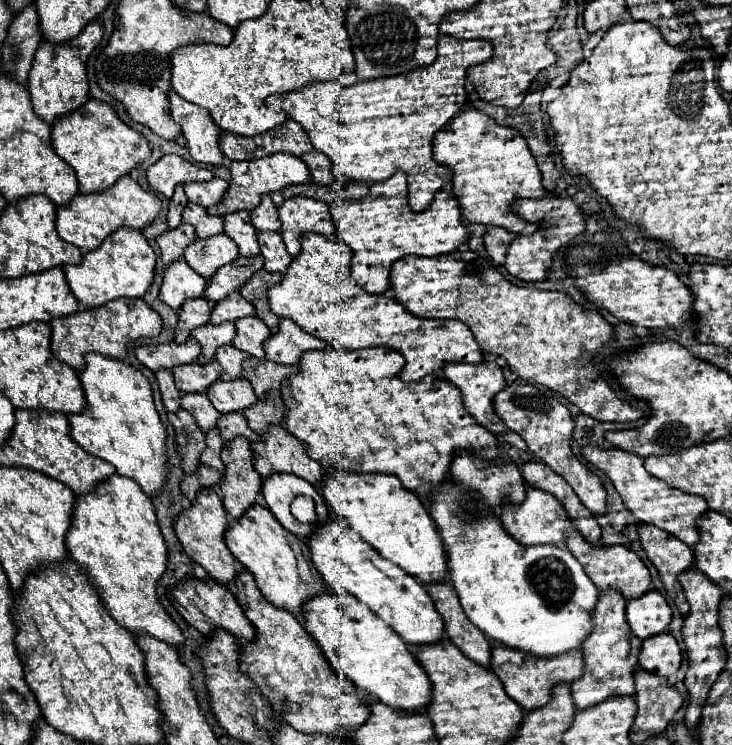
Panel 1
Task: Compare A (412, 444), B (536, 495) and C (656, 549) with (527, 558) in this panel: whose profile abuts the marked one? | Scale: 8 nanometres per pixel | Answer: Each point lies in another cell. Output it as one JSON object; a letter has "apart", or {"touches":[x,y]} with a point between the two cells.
{"A":{"touches":[436,487]},"B":{"touches":[517,540]},"C":"apart"}

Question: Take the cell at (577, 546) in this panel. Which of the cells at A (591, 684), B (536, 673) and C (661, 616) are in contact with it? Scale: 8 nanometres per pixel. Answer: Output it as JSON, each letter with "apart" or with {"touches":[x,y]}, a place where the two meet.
{"A":{"touches":[617,589]},"B":"apart","C":{"touches":[639,596]}}

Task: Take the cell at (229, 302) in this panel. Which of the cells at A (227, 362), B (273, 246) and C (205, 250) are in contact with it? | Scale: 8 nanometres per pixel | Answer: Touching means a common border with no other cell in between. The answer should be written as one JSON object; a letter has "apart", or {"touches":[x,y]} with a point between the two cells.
{"A":"apart","B":"apart","C":"apart"}

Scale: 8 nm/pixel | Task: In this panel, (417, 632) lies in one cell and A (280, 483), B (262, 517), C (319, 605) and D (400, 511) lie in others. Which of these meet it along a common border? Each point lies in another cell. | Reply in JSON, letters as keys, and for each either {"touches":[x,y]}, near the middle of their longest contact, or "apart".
{"A":{"touches":[315,528]},"B":{"touches":[314,564]},"C":{"touches":[372,612]},"D":{"touches":[379,552]}}

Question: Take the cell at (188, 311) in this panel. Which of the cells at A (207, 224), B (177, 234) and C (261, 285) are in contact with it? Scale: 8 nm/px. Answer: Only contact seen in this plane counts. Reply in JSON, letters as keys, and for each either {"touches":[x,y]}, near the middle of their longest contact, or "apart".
{"A":"apart","B":"apart","C":"apart"}

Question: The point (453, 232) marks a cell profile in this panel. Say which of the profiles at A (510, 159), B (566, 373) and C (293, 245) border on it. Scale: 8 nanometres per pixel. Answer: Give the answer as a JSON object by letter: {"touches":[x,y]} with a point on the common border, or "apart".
{"A":{"touches":[459,208]},"B":{"touches":[417,255]},"C":{"touches":[332,220]}}

